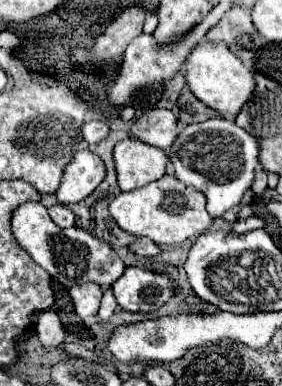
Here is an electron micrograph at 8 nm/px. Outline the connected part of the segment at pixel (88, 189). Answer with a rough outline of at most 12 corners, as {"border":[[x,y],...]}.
{"border":[[80,150],[56,192],[60,204],[90,196],[104,180],[100,156]]}

